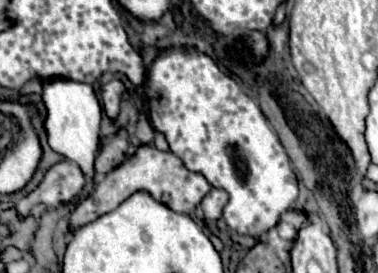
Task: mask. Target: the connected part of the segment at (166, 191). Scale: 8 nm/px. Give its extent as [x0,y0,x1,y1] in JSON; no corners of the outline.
[68,146,210,230]

